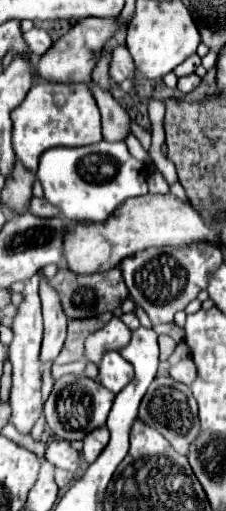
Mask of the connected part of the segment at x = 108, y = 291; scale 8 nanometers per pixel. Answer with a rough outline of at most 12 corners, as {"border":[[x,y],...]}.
{"border":[[119,266],[49,280],[69,320],[95,318],[129,298]]}

